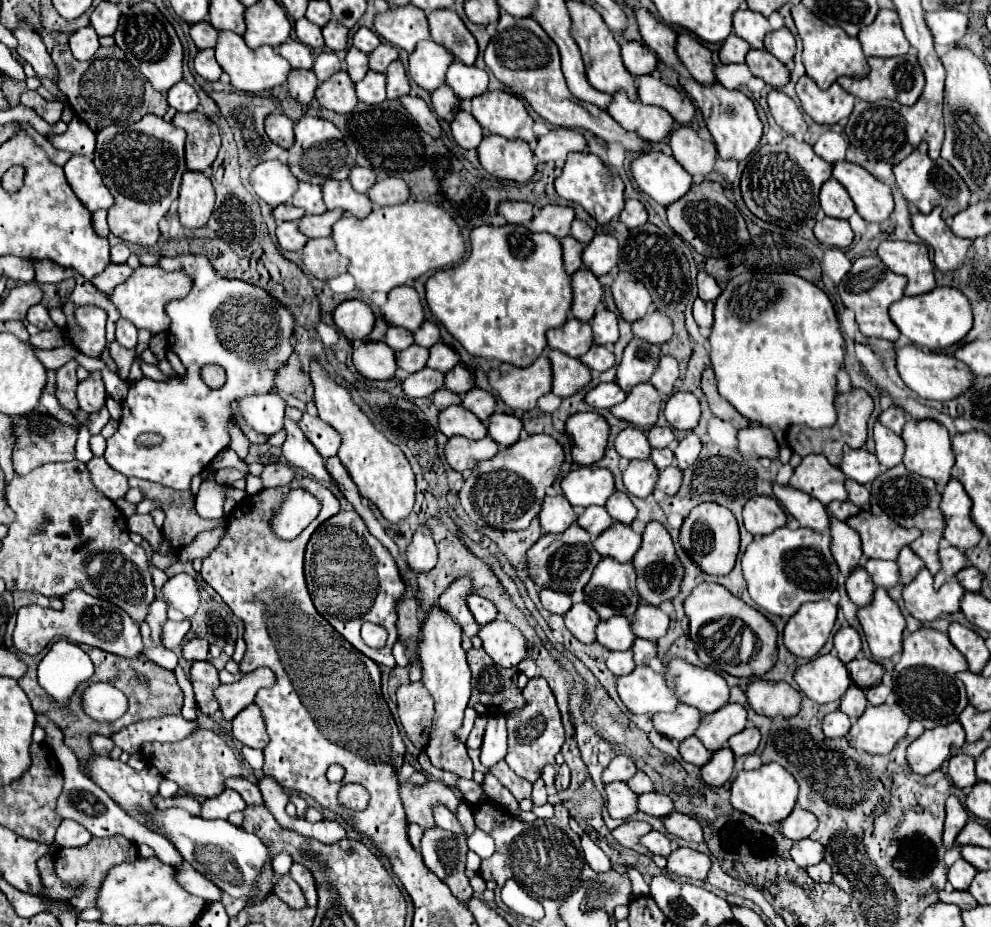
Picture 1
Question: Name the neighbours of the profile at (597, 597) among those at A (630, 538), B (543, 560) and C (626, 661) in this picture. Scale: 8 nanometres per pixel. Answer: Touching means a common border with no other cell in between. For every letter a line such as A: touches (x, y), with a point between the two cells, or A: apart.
A: touches (615, 559)
B: touches (592, 572)
C: apart

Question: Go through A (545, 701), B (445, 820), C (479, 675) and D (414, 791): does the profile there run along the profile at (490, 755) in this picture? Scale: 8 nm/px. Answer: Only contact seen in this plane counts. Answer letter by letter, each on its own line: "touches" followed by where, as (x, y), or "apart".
A: touches (506, 736)
B: apart
C: touches (495, 714)
D: apart

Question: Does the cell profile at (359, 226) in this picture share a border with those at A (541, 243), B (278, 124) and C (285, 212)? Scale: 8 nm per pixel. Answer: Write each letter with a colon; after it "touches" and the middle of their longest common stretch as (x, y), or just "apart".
A: touches (457, 263)
B: apart
C: apart

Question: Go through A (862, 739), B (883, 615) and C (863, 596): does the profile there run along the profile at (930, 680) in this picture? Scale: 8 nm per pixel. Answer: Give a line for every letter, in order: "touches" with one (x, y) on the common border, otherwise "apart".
A: touches (903, 710)
B: touches (901, 651)
C: apart

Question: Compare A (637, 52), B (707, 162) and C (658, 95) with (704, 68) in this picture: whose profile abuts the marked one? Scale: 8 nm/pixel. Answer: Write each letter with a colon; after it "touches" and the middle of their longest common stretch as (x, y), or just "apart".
A: apart
B: apart
C: apart

